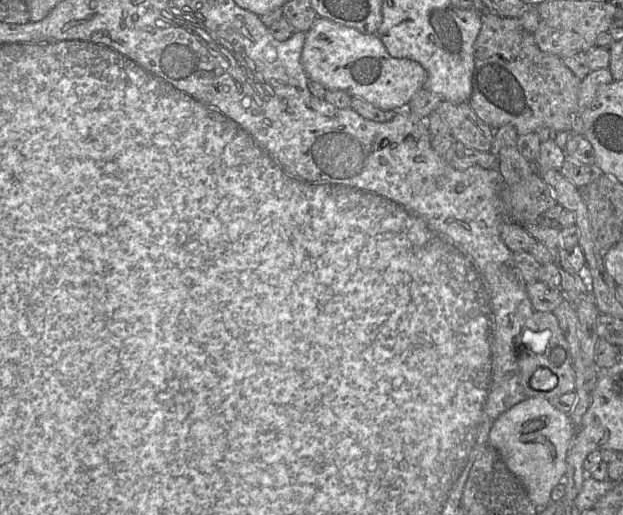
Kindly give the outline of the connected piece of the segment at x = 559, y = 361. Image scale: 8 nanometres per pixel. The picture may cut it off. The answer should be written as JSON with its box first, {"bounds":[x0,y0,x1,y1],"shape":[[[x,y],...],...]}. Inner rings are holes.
{"bounds":[518,311,575,400],"shape":[[[535,311],[525,324],[518,339],[518,349],[526,343],[524,354],[518,358],[521,383],[527,397],[543,397],[548,400],[555,396],[575,391],[575,373],[571,362],[569,344],[553,312]],[[538,368],[548,368],[558,378],[557,386],[550,391],[538,391],[530,387],[530,378]]]}

